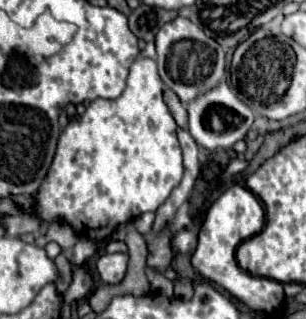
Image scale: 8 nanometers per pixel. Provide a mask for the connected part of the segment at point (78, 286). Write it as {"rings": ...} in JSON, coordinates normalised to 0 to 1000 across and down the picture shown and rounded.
{"rings":[[[239,837],[239,887],[212,912],[206,944],[212,950],[245,950],[245,944],[278,937],[297,918],[297,893],[304,893],[304,881],[297,881],[291,850],[278,850],[265,837]]]}

